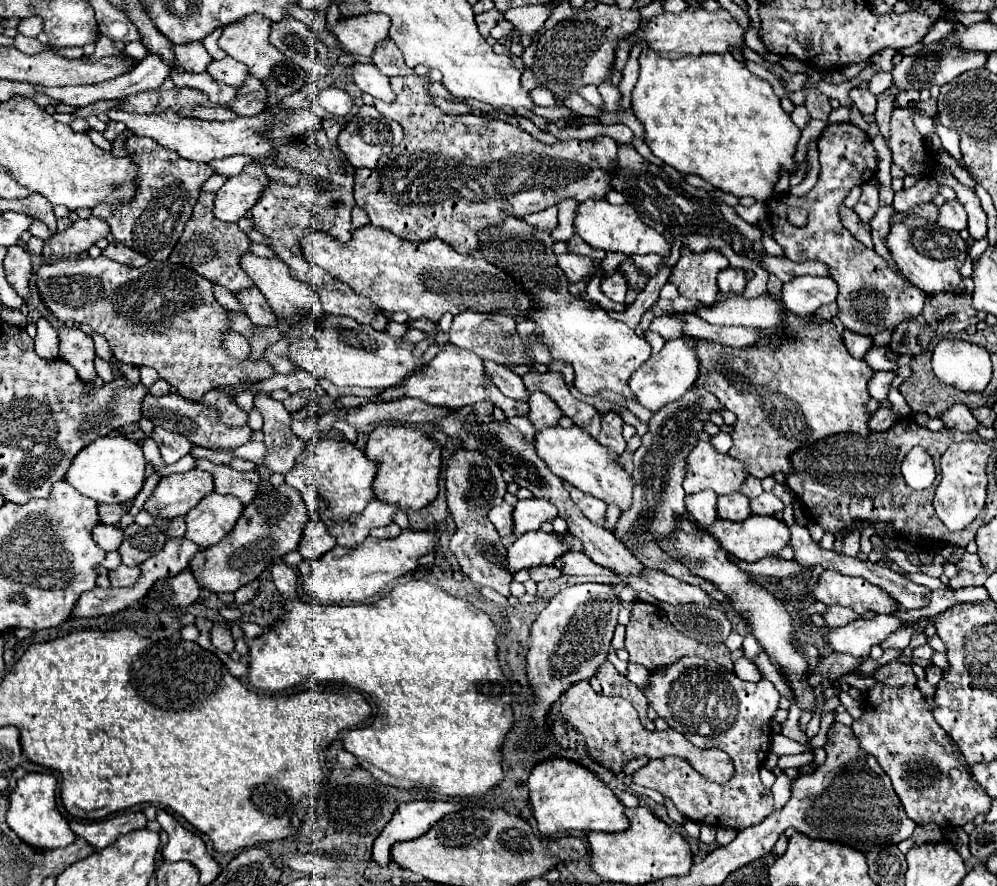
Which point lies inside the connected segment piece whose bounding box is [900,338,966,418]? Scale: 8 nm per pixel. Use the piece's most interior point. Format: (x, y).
(923, 391)

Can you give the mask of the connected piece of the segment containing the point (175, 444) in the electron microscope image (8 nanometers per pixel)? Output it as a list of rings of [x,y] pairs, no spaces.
[[[154,426],[154,430],[152,430],[150,436],[156,440],[156,444],[158,444],[160,452],[162,452],[162,460],[166,464],[178,462],[192,448],[192,444],[184,436],[176,434],[176,432],[170,432],[170,430],[164,430],[160,426]]]

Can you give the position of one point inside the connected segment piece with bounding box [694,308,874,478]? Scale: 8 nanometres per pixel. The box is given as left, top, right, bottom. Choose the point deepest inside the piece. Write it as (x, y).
(808, 387)

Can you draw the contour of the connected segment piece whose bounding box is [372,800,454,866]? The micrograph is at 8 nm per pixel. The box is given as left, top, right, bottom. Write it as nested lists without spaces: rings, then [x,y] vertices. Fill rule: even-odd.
[[[420,800],[420,802],[408,802],[400,804],[396,810],[396,816],[392,818],[392,824],[380,832],[374,844],[374,862],[378,866],[388,866],[390,864],[390,848],[396,842],[404,840],[416,840],[424,832],[430,830],[440,818],[444,818],[448,812],[454,810],[454,804],[450,802],[430,802],[430,800]]]

